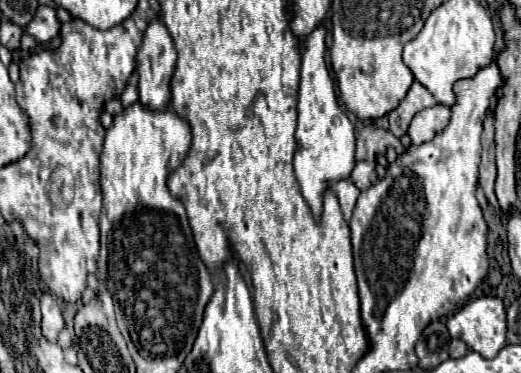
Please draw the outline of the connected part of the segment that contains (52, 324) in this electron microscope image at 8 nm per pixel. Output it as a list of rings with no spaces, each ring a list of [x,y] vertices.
[[[44,293],[42,297],[42,333],[46,339],[56,341],[58,333],[64,329],[64,317],[62,309],[56,303],[56,299],[50,293]]]

